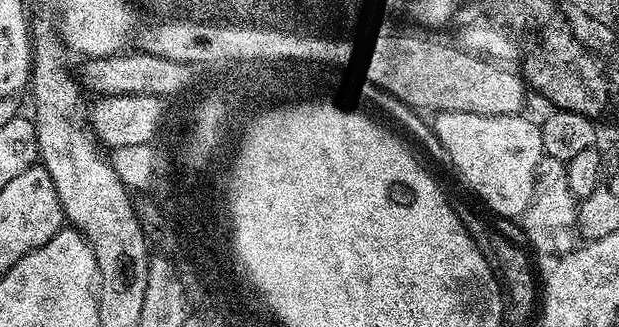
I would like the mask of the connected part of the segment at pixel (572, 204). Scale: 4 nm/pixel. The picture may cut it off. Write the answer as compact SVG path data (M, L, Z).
M542 159L541 165L537 167L537 181L533 184L533 201L519 220L519 224L525 227L525 236L530 244L528 247L534 253L542 252L545 256L553 256L552 258L568 255L579 244L579 201L567 182L565 165L564 160Z

